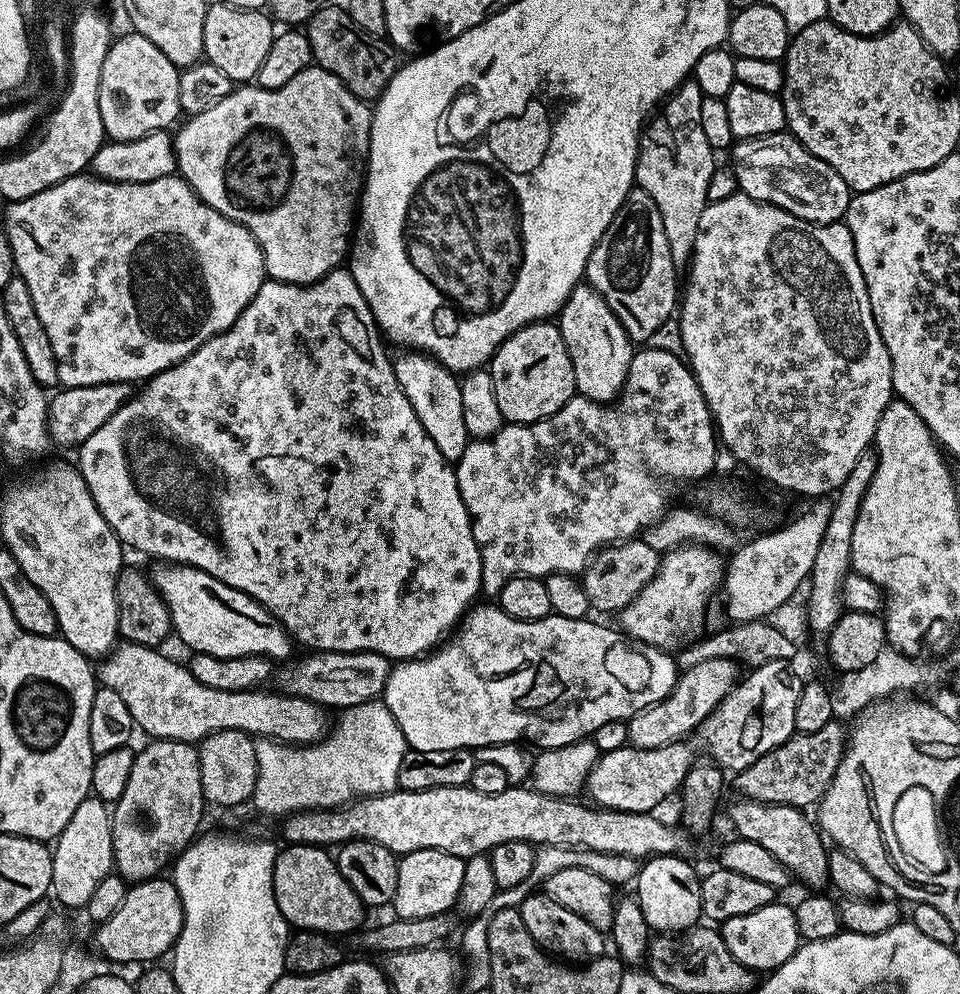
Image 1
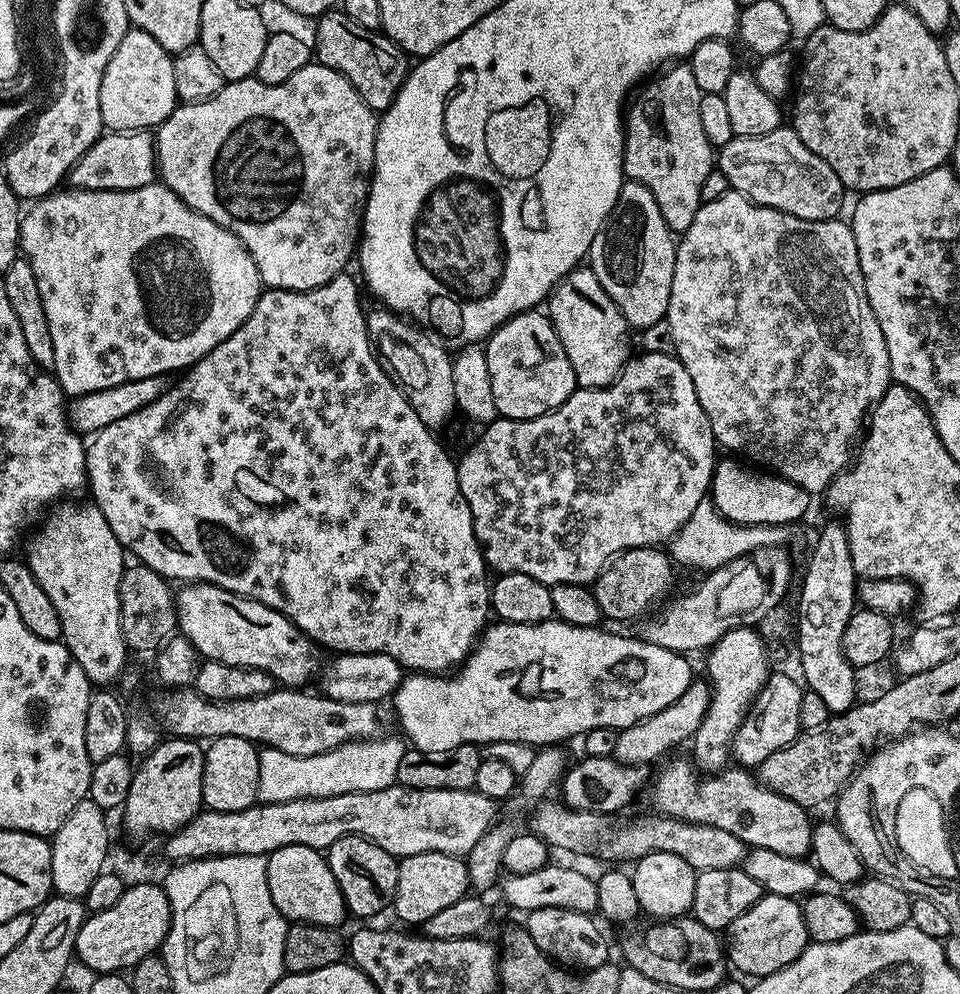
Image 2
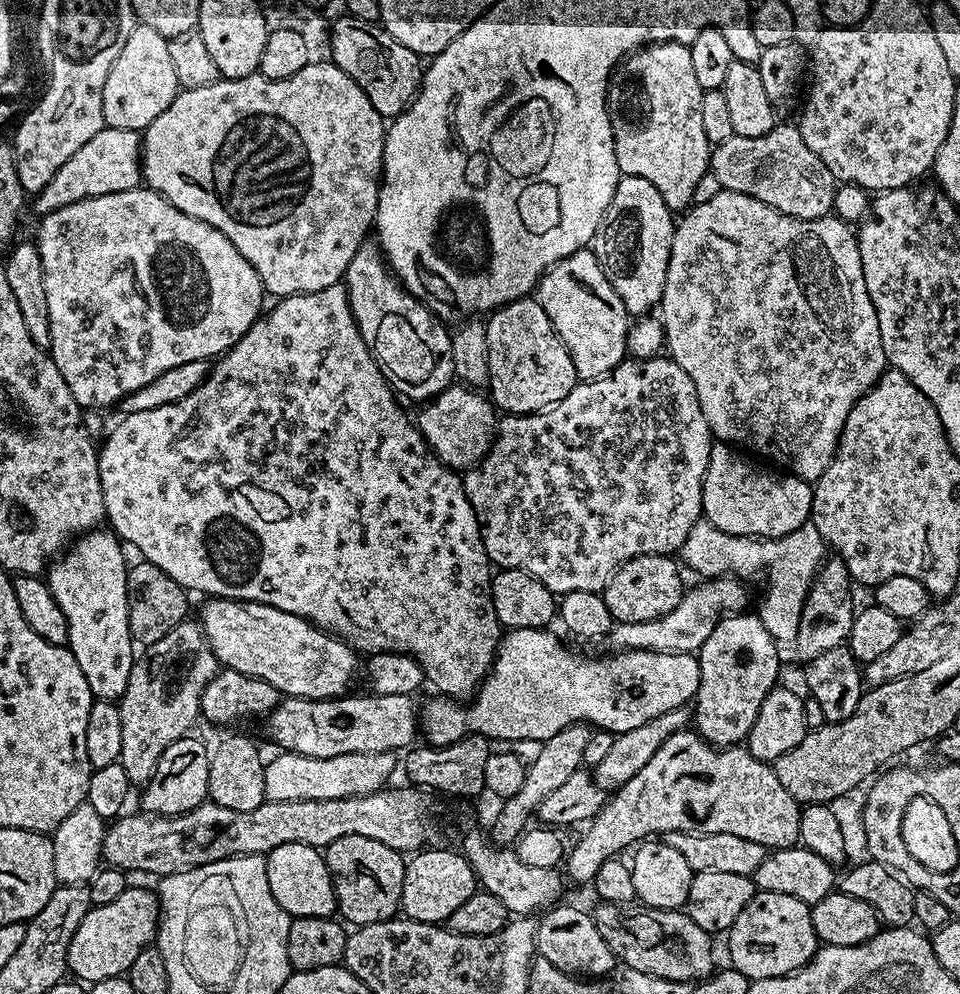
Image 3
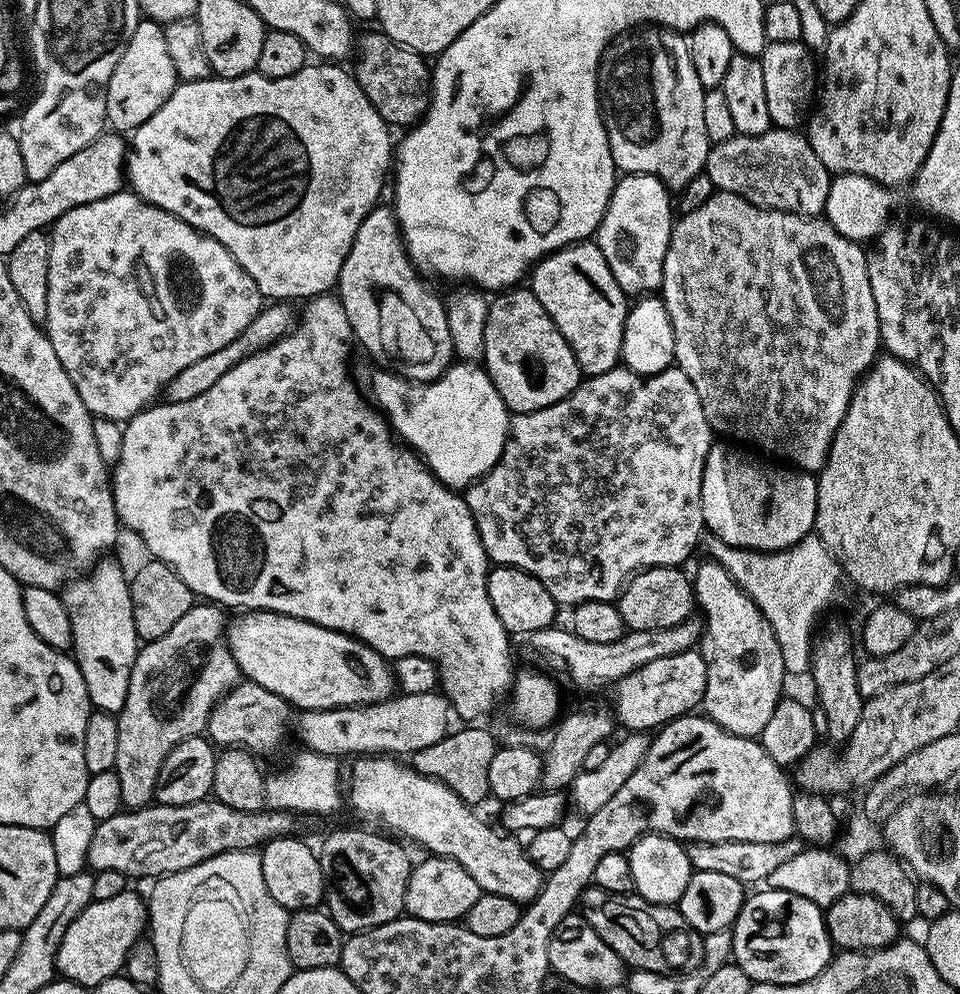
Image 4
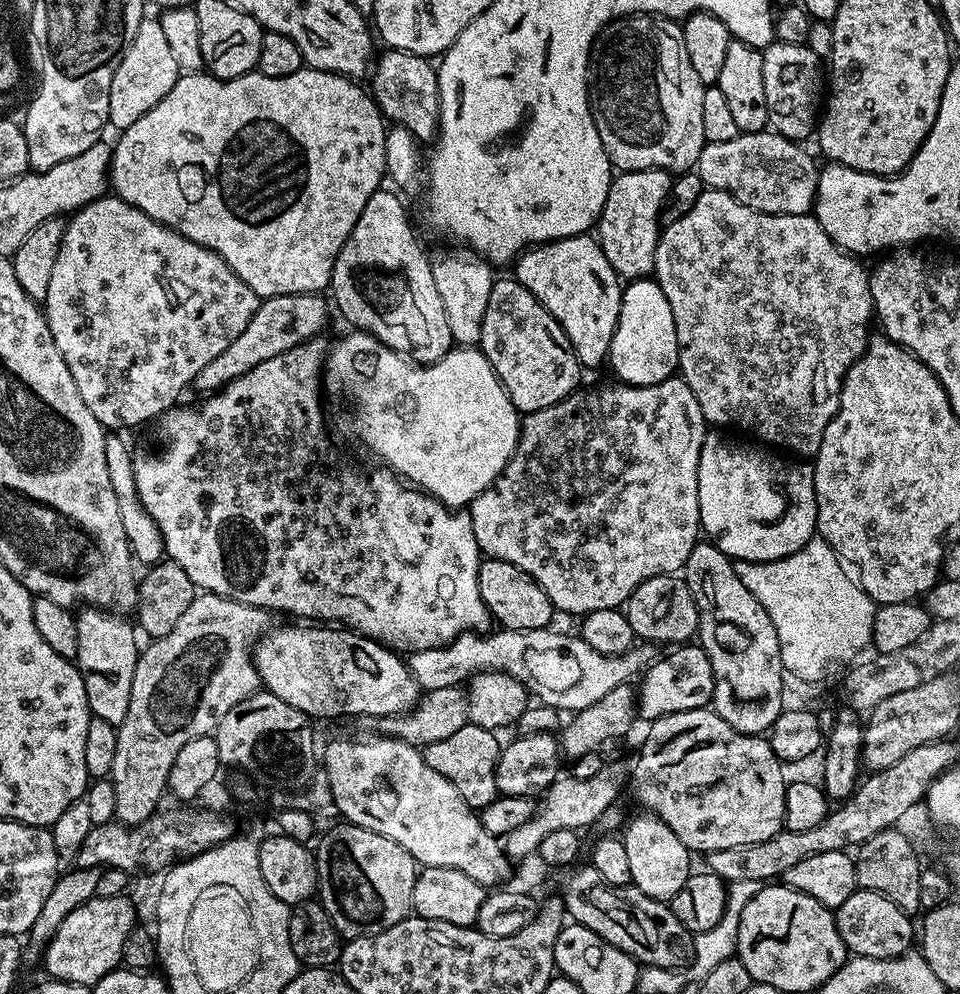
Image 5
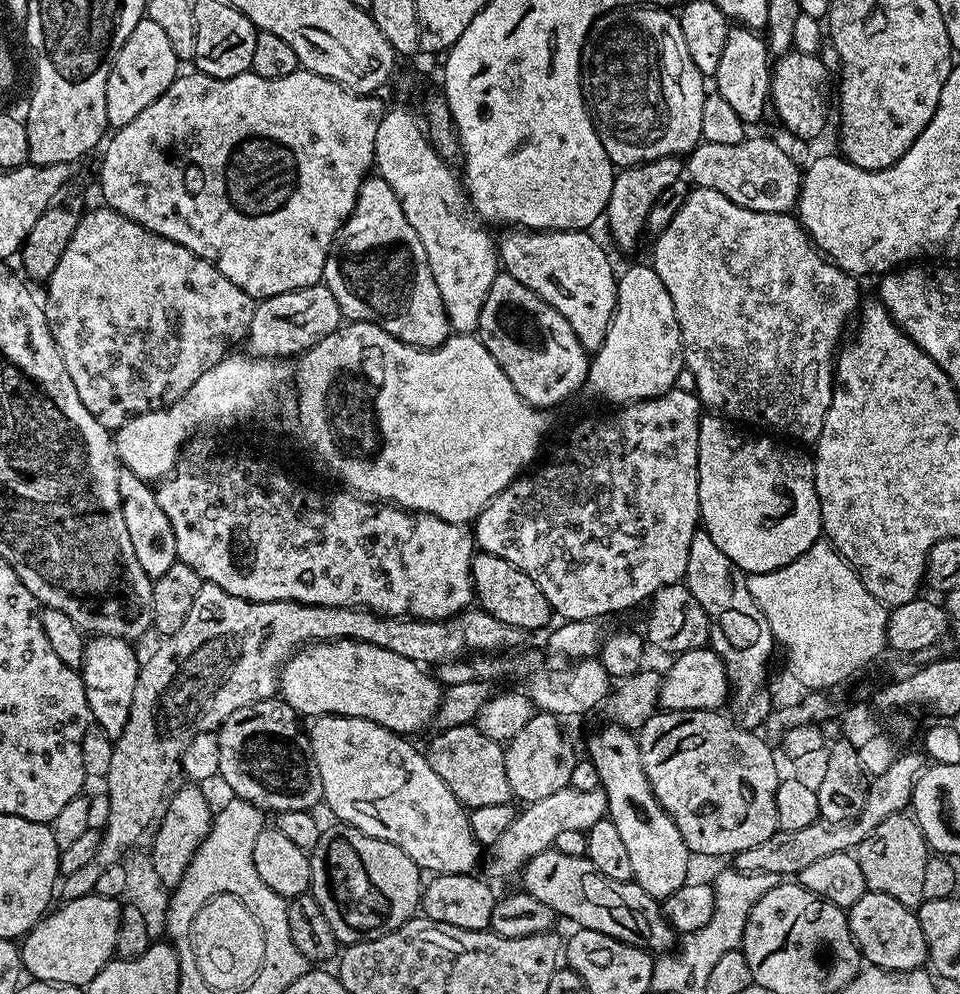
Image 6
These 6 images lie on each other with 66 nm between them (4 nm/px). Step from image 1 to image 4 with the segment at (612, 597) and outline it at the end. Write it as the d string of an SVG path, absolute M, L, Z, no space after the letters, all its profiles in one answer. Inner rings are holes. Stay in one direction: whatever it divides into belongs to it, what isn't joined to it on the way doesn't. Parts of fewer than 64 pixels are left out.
M679 567L645 568L624 585L618 607L625 629L634 631L666 631L693 615L697 607L693 581Z

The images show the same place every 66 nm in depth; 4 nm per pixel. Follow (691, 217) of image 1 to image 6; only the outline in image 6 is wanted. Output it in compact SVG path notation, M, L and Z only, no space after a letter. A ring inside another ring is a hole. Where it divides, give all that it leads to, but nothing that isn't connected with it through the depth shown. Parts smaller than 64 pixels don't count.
M616 8L613 12L603 12L592 24L584 49L580 51L580 89L584 95L584 105L588 107L588 117L592 120L594 130L612 159L613 165L620 168L631 168L633 164L645 164L647 160L657 160L667 156L683 157L692 151L702 140L702 102L706 95L706 77L694 66L690 54L686 50L686 42L682 38L682 26L675 15L663 12L660 8Z

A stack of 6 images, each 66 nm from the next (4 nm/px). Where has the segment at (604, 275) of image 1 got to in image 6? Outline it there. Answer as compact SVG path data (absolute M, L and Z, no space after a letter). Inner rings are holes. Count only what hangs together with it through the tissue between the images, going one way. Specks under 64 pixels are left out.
M667 156L657 160L647 160L645 164L633 164L631 168L620 168L614 178L614 186L608 190L608 207L606 209L606 220L608 216L608 232L612 240L624 252L632 252L640 244L640 235L645 235L648 219L650 218L650 206L654 206L658 194L666 190L675 180L681 179L682 160L679 156Z

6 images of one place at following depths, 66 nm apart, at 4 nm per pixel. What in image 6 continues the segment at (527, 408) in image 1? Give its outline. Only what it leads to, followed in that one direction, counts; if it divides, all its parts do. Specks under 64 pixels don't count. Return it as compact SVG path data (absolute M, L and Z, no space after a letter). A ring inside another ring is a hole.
M496 275L482 306L478 338L490 350L494 362L502 366L502 374L510 378L510 386L530 406L552 410L555 404L585 387L590 356L582 342L578 342L578 334L574 334L570 322L550 302L522 286L518 278Z

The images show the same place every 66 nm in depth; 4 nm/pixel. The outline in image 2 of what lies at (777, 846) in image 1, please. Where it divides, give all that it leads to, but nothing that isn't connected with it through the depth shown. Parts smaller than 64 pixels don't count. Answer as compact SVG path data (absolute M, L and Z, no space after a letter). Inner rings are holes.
M669 759L660 773L651 781L652 804L662 816L673 816L691 824L718 826L734 834L748 848L774 850L774 854L807 857L812 851L813 821L798 802L782 798L770 790L749 769L729 766L723 772L701 775L694 770L691 759ZM656 780L656 781L655 781Z

